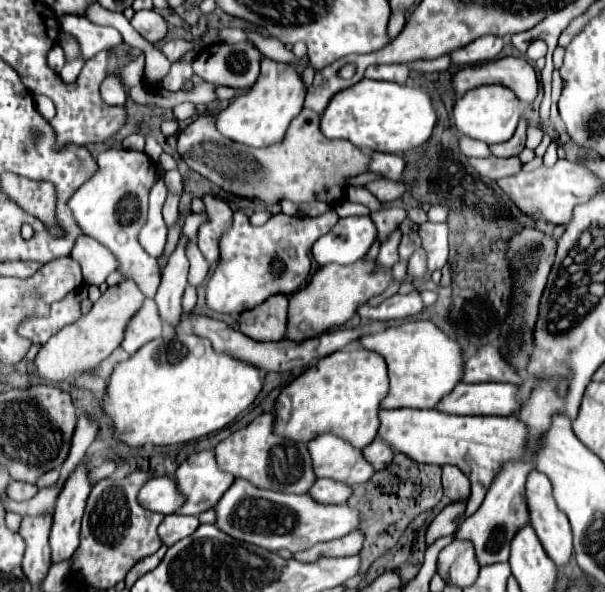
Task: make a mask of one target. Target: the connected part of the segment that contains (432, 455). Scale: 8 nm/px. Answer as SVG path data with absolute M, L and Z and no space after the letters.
M403 409L403 411L381 411L381 427L379 437L385 439L395 451L401 451L415 459L417 463L431 463L431 465L457 465L461 467L469 481L471 481L471 495L467 501L467 509L463 519L473 515L493 477L499 471L499 463L503 459L515 459L519 451L523 451L523 439L527 431L517 417L461 417L449 415L437 409L421 411L421 409Z

